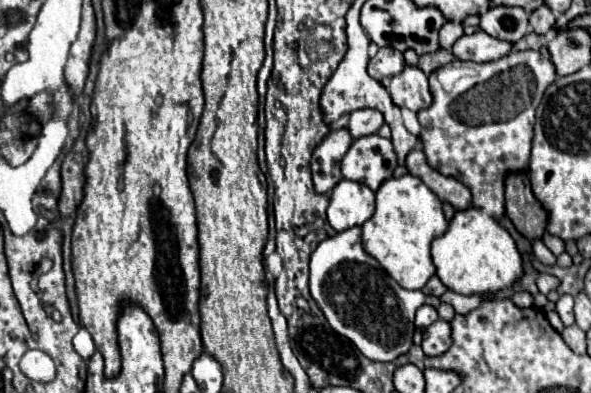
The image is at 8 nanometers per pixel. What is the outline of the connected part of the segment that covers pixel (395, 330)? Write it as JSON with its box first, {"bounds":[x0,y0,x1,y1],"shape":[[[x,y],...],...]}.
{"bounds":[309,227,421,361],"shape":[[[361,227],[335,233],[317,245],[311,255],[309,287],[329,325],[355,343],[369,359],[393,361],[413,345],[413,319],[415,311],[421,307],[421,291],[403,289],[377,259],[365,253]]]}

